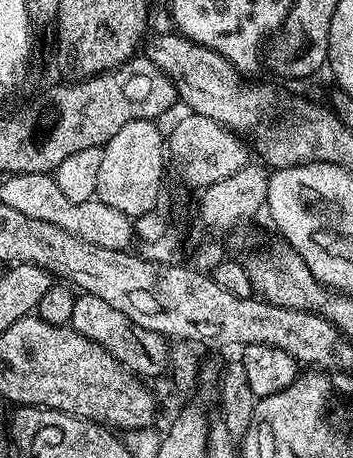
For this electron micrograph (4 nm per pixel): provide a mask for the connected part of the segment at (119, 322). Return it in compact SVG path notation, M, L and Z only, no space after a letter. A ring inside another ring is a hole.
M81 293L78 296L71 327L79 335L99 343L99 347L106 349L119 364L124 365L130 373L142 379L157 377L164 369L166 372L171 352L170 342L160 337L155 331L147 331L139 327L131 319L127 319L123 311L115 311L111 303L103 303L103 299L95 295Z

